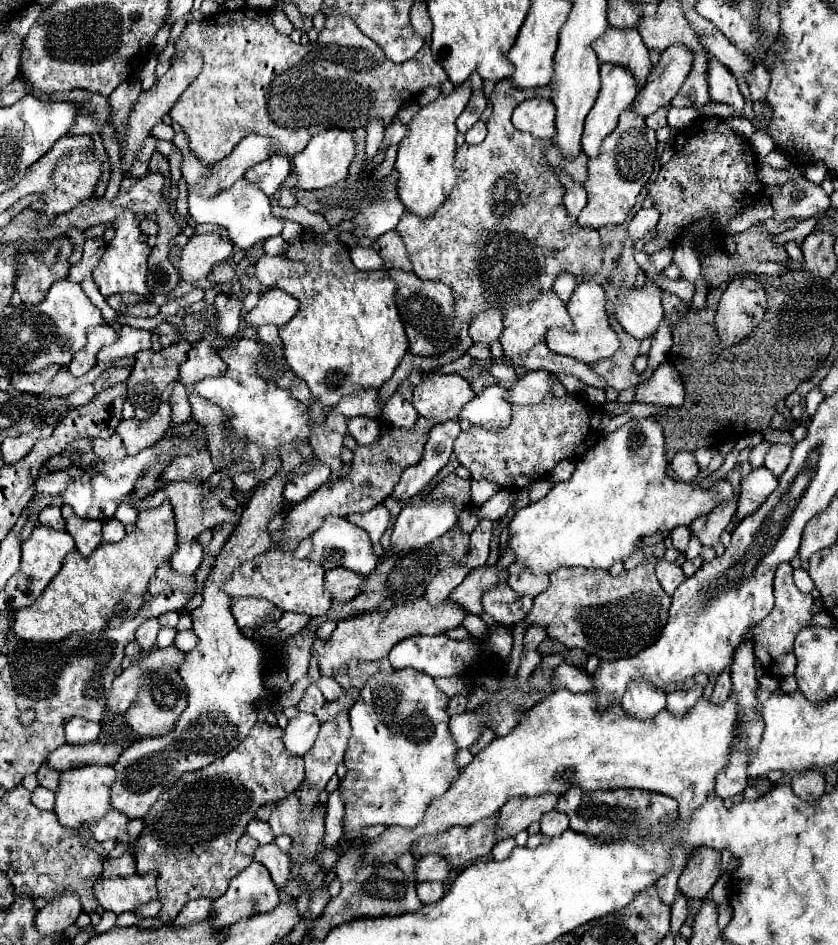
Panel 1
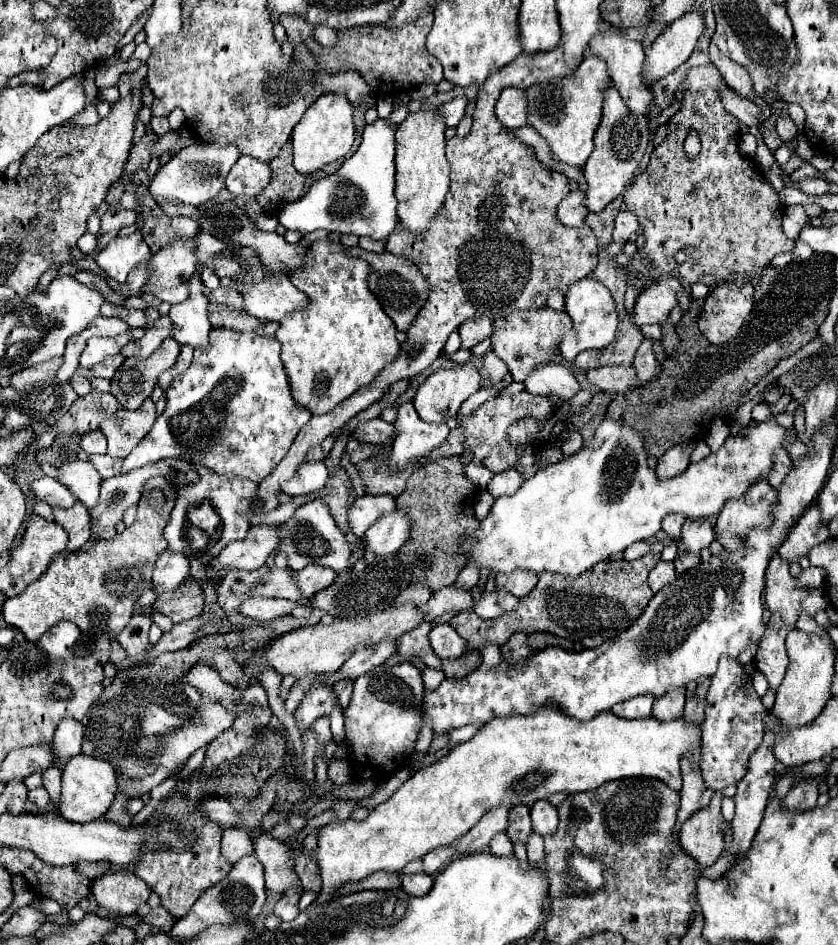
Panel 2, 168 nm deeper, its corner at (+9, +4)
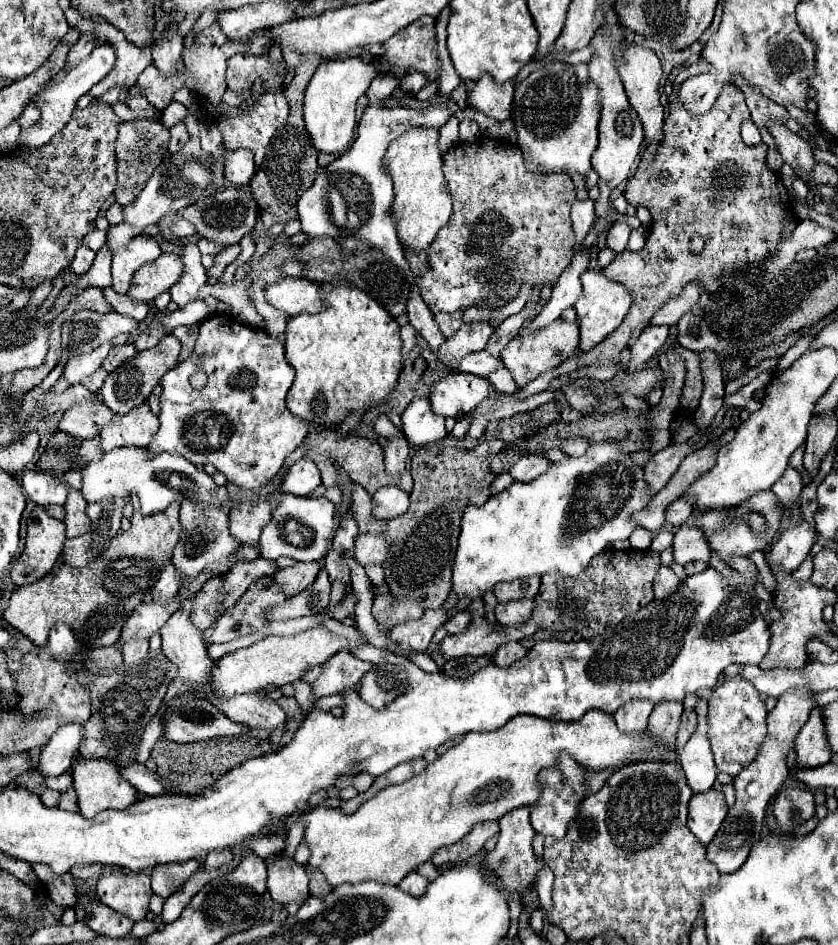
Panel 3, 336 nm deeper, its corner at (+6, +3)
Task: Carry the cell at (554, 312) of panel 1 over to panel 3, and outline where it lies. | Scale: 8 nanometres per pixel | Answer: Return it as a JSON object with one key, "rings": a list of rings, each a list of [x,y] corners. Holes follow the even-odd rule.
{"rings":[[[556,319],[548,327],[542,327],[542,329],[536,329],[534,333],[512,339],[502,349],[500,357],[502,357],[502,363],[506,365],[506,369],[514,375],[518,387],[522,389],[530,381],[534,381],[538,375],[558,367],[564,359],[568,359],[572,353],[576,353],[576,349],[578,349],[578,325],[572,323],[572,321]]]}

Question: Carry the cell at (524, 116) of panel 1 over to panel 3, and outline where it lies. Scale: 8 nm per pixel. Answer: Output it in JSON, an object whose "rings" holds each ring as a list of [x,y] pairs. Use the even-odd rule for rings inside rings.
{"rings":[[[482,75],[474,89],[468,93],[468,103],[496,121],[506,121],[512,115],[514,83],[506,81],[502,85],[494,83],[490,75]]]}

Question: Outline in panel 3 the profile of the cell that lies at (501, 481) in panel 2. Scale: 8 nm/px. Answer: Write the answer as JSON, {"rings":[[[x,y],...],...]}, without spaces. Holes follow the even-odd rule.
{"rings":[[[522,455],[510,469],[510,477],[520,483],[530,483],[538,475],[542,475],[550,467],[550,461],[546,461],[542,455]]]}

